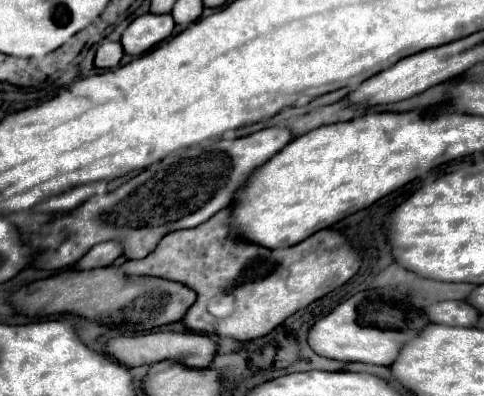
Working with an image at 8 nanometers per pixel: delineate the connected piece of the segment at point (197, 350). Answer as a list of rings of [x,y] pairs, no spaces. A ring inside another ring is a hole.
[[[158,331],[158,333],[144,333],[144,335],[130,335],[130,337],[114,337],[110,339],[106,353],[110,353],[112,357],[116,357],[120,363],[124,363],[126,367],[136,367],[136,365],[152,365],[164,359],[176,359],[188,367],[198,367],[204,369],[212,363],[214,355],[216,355],[216,341],[210,339],[204,333],[194,333],[194,331],[186,331],[186,333],[174,333],[174,331]]]

